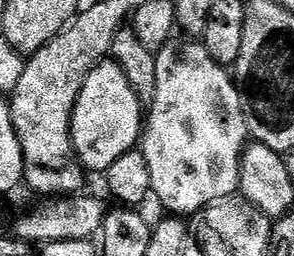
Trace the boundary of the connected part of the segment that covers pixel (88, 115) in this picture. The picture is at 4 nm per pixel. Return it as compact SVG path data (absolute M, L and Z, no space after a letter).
M112 60L91 68L80 88L70 121L70 141L87 171L105 172L120 156L139 145L144 125L144 102L128 84L128 76Z

